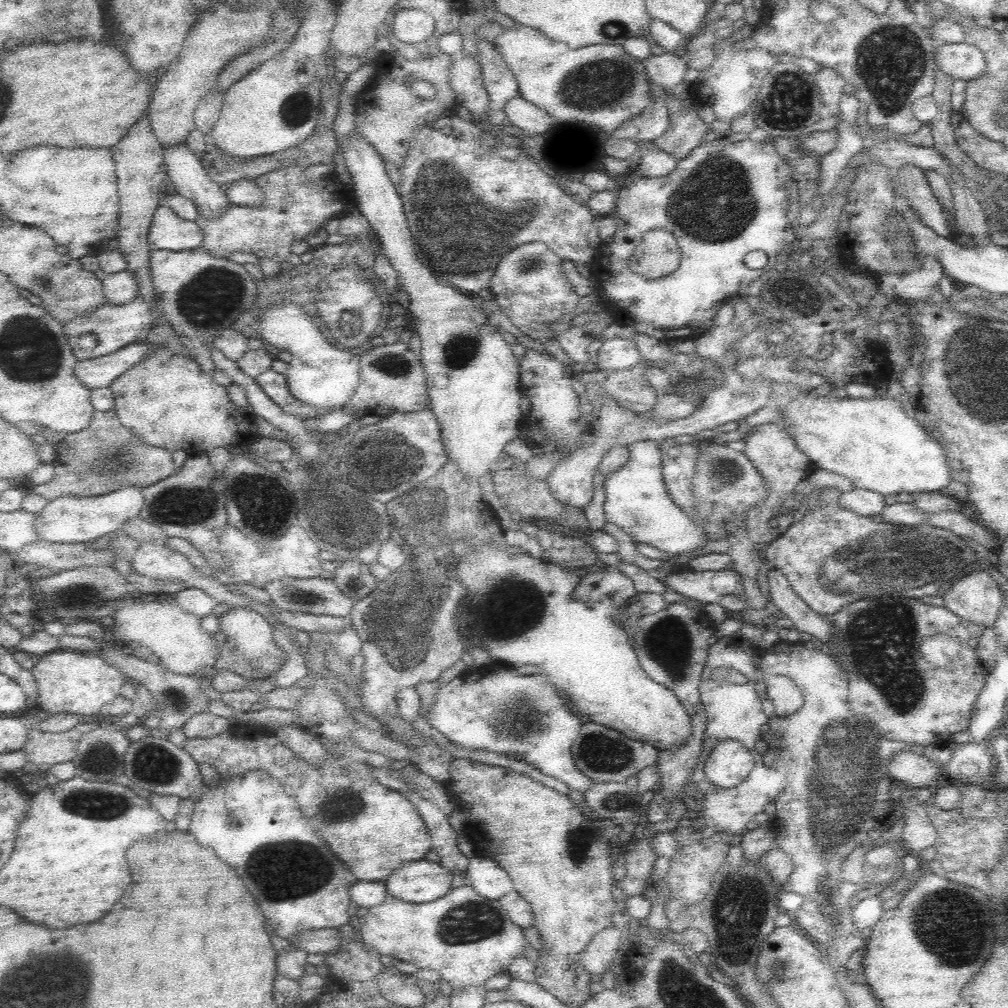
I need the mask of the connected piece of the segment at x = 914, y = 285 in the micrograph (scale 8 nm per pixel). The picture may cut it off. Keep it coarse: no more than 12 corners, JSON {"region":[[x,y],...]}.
{"region":[[932,256],[909,274],[877,278],[890,301],[926,300],[944,269]]}

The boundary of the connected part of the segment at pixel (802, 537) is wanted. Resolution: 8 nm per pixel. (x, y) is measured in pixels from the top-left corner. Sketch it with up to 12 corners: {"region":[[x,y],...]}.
{"region":[[816,493],[759,558],[828,616],[934,596],[976,566],[948,529]]}

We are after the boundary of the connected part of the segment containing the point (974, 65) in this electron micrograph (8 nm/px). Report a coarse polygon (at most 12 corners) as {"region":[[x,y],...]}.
{"region":[[966,41],[940,45],[940,71],[972,80],[986,68],[984,53]]}

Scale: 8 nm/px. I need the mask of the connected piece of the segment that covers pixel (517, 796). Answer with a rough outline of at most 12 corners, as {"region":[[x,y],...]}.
{"region":[[453,758],[474,842],[532,905],[535,981],[581,1007],[613,924],[620,825]]}

